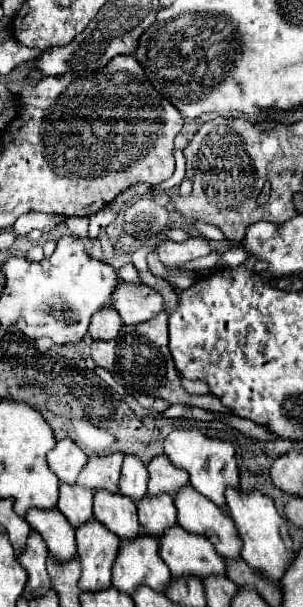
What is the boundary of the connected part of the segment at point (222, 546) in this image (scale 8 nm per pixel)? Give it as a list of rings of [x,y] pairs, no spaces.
[[[186,485],[176,491],[174,505],[176,505],[178,525],[182,525],[190,533],[206,535],[216,545],[218,555],[222,555],[224,559],[238,559],[238,537],[234,533],[234,521],[230,521],[230,515],[222,507],[214,505],[208,497],[202,497],[192,485]]]

